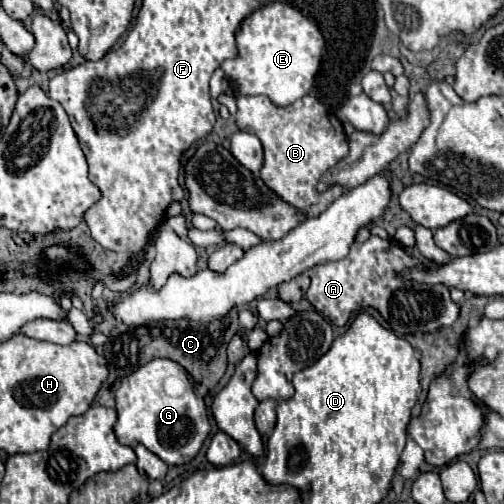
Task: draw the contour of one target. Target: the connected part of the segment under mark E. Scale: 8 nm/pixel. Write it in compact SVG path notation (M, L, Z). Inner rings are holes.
M267 3L243 19L237 35L239 57L221 63L221 69L241 95L265 95L277 107L285 107L309 93L320 69L323 35L313 21L287 3Z

